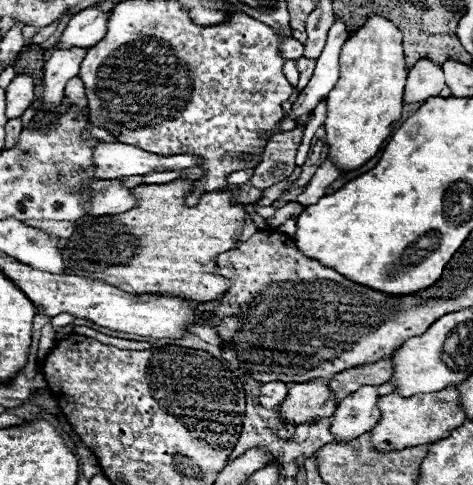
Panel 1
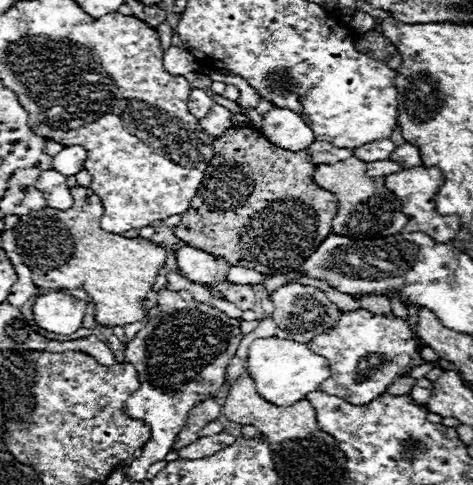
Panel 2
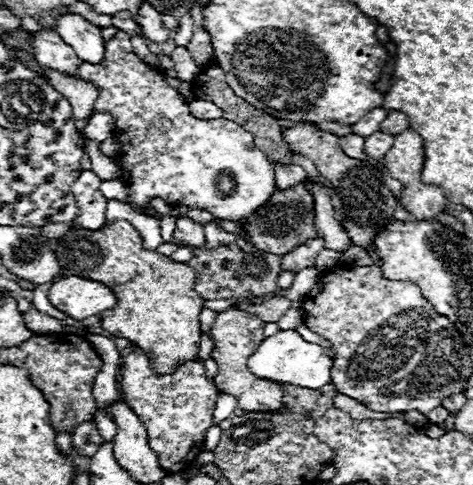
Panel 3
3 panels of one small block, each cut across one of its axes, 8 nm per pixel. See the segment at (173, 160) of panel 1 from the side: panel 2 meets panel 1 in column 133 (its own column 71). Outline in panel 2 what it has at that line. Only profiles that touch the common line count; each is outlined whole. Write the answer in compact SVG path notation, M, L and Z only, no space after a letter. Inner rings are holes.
M66 146L62 152L54 156L54 170L64 176L74 176L82 170L86 160L86 150L82 146Z

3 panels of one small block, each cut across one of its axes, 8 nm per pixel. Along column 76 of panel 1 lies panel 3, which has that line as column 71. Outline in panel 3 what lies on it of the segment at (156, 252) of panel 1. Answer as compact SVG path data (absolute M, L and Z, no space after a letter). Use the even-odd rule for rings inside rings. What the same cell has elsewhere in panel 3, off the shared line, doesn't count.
M114 220L110 226L102 226L98 230L88 230L88 228L80 228L78 224L72 224L70 232L64 234L62 238L56 238L50 244L50 248L58 256L58 262L62 266L62 276L70 274L70 276L96 280L106 284L114 292L116 306L110 308L110 312L100 314L102 328L142 348L148 354L154 372L170 374L178 368L178 364L186 360L194 360L198 356L198 344L200 344L198 316L200 310L204 308L204 298L198 296L194 290L196 272L188 264L178 264L170 256L144 250L138 232L126 220Z

